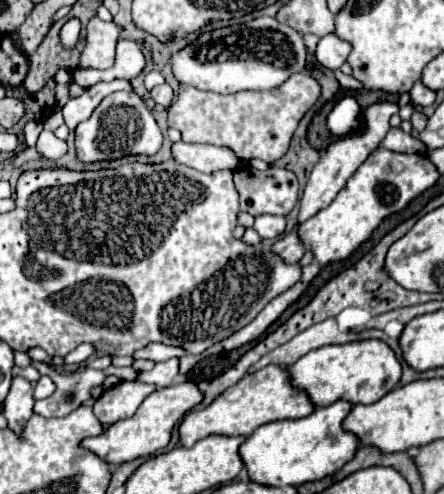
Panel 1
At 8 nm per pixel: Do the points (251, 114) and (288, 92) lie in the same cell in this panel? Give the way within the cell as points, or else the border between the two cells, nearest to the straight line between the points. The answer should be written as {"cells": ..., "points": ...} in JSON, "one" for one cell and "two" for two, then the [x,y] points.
{"cells":"one","points":[[270,101]]}

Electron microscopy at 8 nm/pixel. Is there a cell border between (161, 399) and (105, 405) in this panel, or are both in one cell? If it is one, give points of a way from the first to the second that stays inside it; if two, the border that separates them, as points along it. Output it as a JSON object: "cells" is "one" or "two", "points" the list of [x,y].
{"cells":"two","points":[[105,427],[111,426],[120,420],[131,418],[140,407],[140,404],[157,389]]}

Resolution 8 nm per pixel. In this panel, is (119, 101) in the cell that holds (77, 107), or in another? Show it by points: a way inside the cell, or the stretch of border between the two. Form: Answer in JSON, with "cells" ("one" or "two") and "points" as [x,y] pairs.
{"cells":"two","points":[[75,130],[80,122],[84,122],[84,120],[88,120],[92,116],[94,110],[104,98],[107,98],[114,92],[133,91]]}

